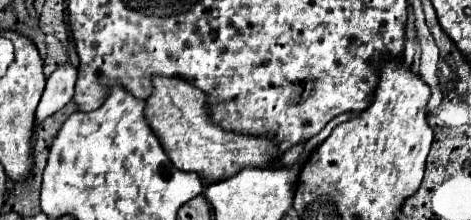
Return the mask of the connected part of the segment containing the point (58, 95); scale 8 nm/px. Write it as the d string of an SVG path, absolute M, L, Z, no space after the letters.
M71 63L61 65L57 71L53 71L47 77L47 87L45 87L41 103L37 107L37 123L47 119L49 115L57 113L73 99L75 81L77 81L77 69Z

